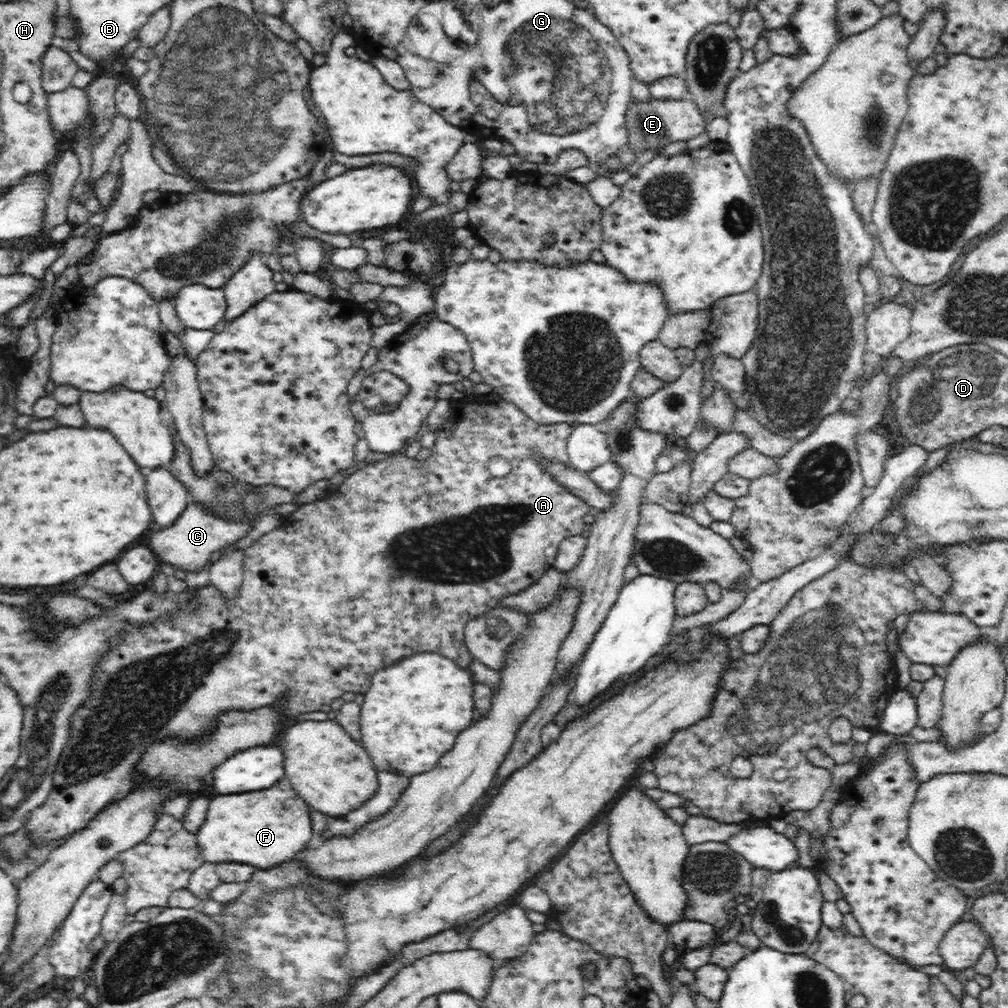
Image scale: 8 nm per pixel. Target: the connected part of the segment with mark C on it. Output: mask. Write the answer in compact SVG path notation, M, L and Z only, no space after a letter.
M195 501L183 510L183 513L172 523L172 526L152 534L150 548L172 567L178 566L182 570L198 570L210 561L212 552L230 547L233 543L244 538L252 530L254 519L225 520L225 517L213 516L204 505Z

